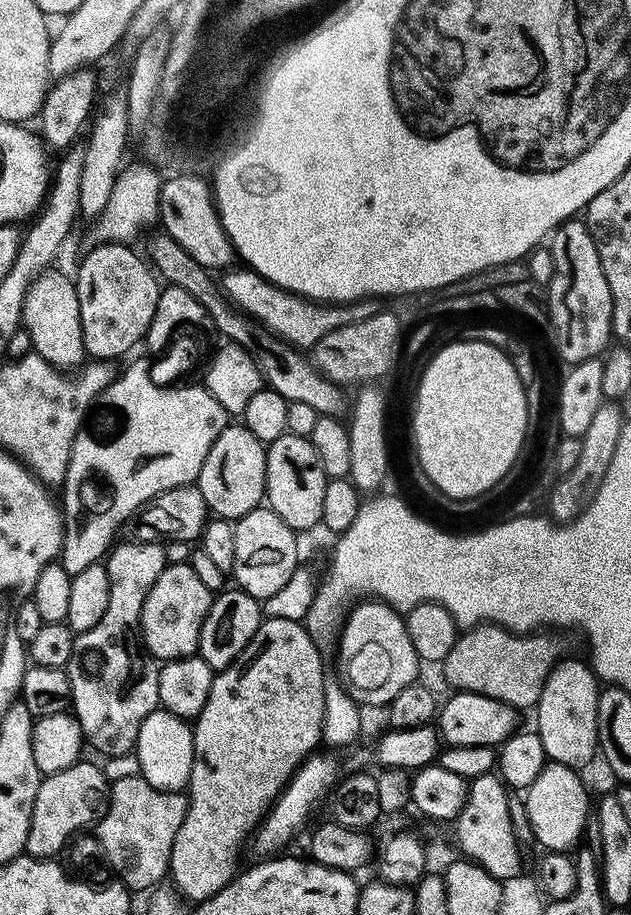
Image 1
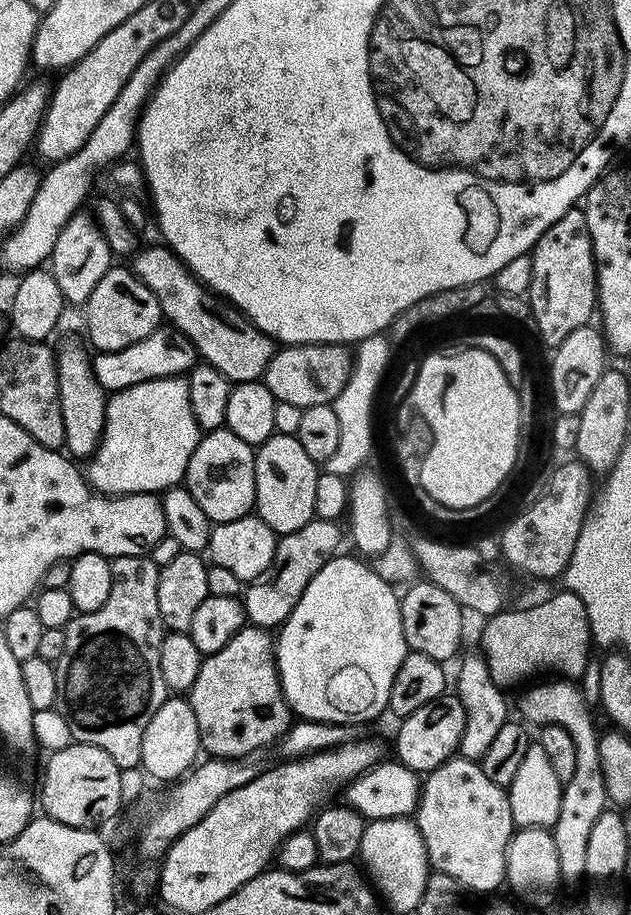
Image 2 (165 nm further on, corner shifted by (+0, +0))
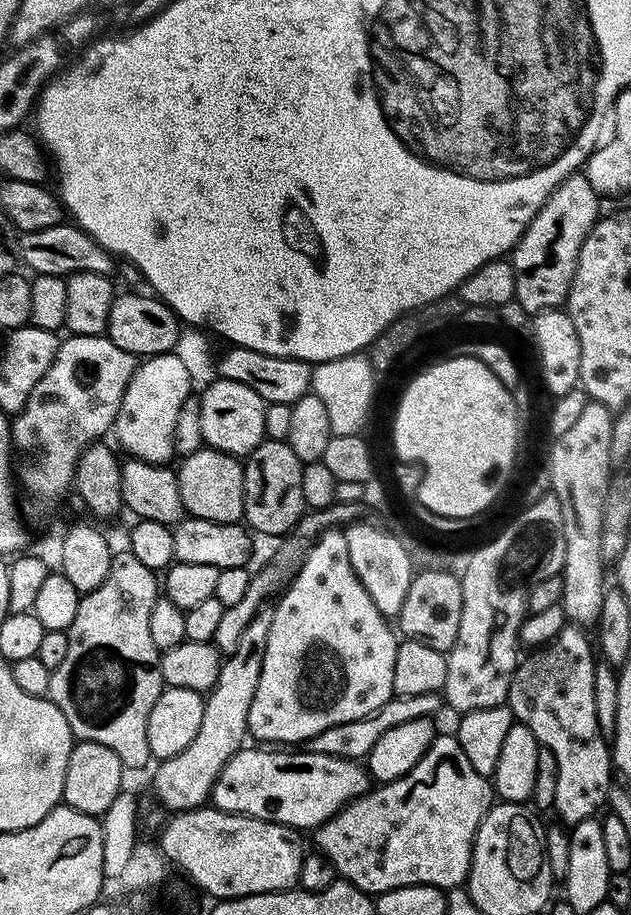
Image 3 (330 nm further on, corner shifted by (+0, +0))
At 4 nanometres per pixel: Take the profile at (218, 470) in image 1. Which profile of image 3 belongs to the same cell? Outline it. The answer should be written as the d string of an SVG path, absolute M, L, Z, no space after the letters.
M207 446L201 447L187 455L181 468L177 469L179 478L179 493L182 494L185 511L191 516L216 523L239 523L244 515L244 467L243 463L232 455Z

